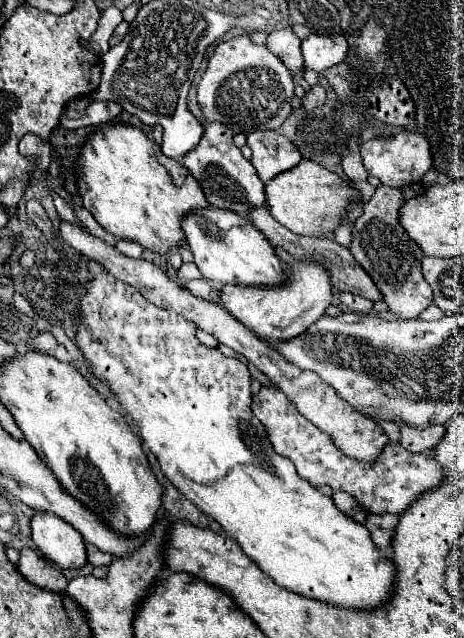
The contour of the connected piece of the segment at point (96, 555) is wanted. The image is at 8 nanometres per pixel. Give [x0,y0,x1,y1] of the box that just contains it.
[86,543,112,567]

